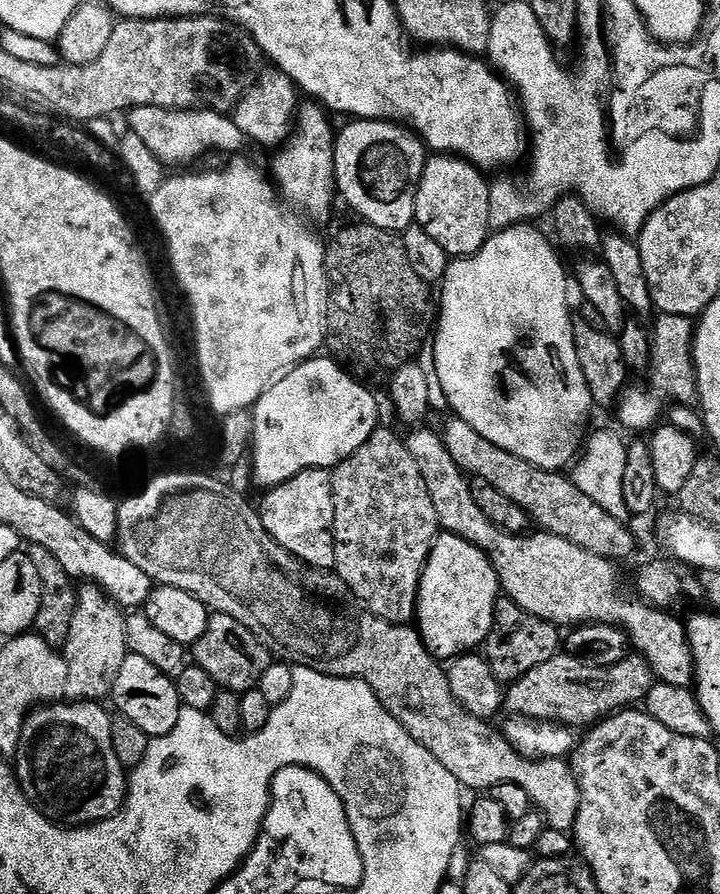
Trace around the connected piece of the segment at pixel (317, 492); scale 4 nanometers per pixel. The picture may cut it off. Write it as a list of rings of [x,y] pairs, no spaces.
[[[326,464],[310,466],[290,482],[282,482],[278,490],[274,490],[259,501],[258,511],[260,513],[260,526],[274,538],[274,542],[284,553],[301,568],[313,570],[332,570],[338,562],[338,542],[336,541],[336,499],[334,498],[334,474],[331,467]]]

